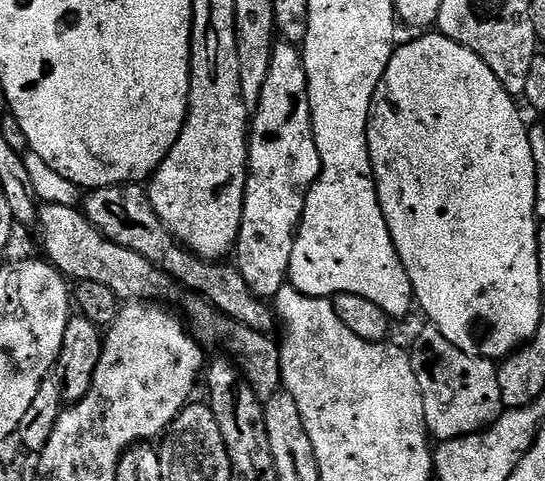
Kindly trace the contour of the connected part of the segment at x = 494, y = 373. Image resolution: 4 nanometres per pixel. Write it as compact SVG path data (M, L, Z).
M427 323L424 326L416 335L415 346L410 346L409 352L425 403L428 434L436 442L441 442L483 432L504 412L499 365L488 357L465 355L453 347L453 343L449 343L449 339L445 339L435 325Z

